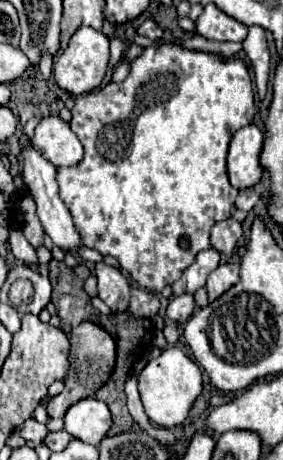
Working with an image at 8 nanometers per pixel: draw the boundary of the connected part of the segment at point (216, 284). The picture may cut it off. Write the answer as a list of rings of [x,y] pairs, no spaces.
[[[224,263],[224,265],[218,265],[218,267],[208,275],[206,289],[208,289],[210,301],[218,299],[224,291],[228,291],[232,285],[236,285],[236,283],[240,281],[238,271],[240,271],[240,265],[238,265],[238,263]]]

